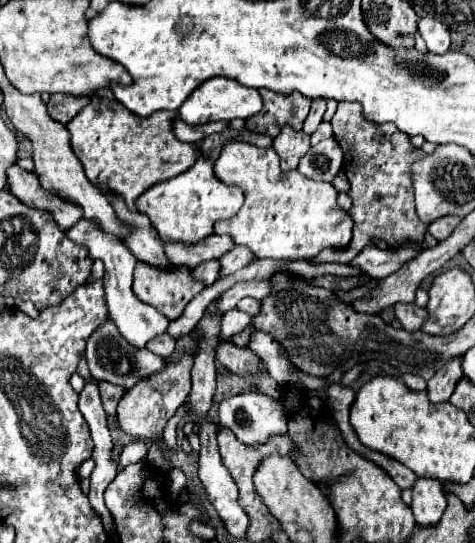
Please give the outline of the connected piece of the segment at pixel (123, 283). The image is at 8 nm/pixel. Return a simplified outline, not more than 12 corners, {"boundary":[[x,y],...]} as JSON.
{"boundary":[[80,219],[66,231],[106,265],[110,317],[132,347],[168,329],[156,307],[136,299],[138,259],[124,243]]}

